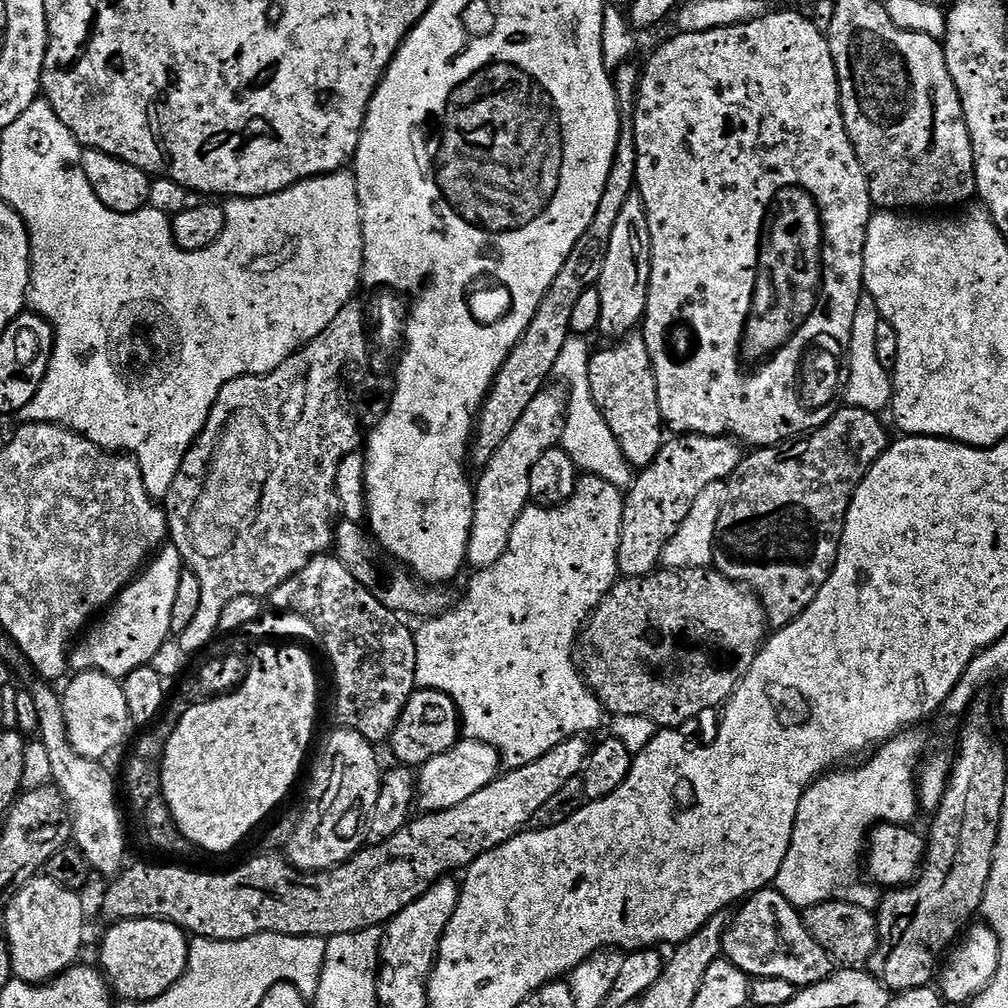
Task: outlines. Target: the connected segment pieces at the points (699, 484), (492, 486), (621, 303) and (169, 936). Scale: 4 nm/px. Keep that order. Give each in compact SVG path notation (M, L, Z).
M680 434L672 439L633 479L624 496L616 567L625 577L648 576L657 571L664 547L690 514L698 494L708 484L727 481L742 459L741 445L728 436Z
M510 432L506 440L485 462L484 472L474 486L472 528L469 532L467 563L475 569L492 565L505 552L513 522L531 501L529 472L534 462L546 451L544 438L536 438L528 446L516 442L520 434Z
M632 194L622 206L618 220L610 234L608 249L605 250L604 265L598 281L600 288L600 328L608 338L623 338L644 319L648 301L649 282L649 236L648 219L644 203L639 195Z
M122 920L111 925L112 929L104 936L100 944L100 964L111 991L117 997L125 996L128 1000L156 1000L168 991L184 973L187 966L189 937L183 928L171 924L169 920Z

